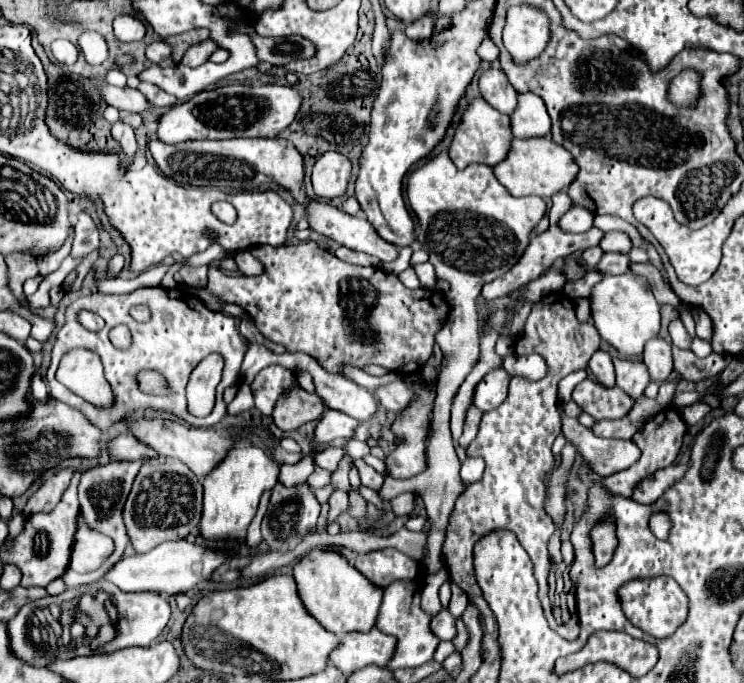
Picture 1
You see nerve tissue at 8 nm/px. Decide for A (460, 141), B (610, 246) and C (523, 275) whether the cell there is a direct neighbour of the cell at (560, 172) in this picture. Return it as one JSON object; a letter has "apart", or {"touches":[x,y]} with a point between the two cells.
{"A":{"touches":[505,154]},"B":"apart","C":{"touches":[556,193]}}

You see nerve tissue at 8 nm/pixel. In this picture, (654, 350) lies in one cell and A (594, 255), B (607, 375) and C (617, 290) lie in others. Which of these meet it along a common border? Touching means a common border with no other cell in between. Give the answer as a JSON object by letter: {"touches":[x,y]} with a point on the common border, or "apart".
{"A":"apart","B":"apart","C":{"touches":[645,344]}}

